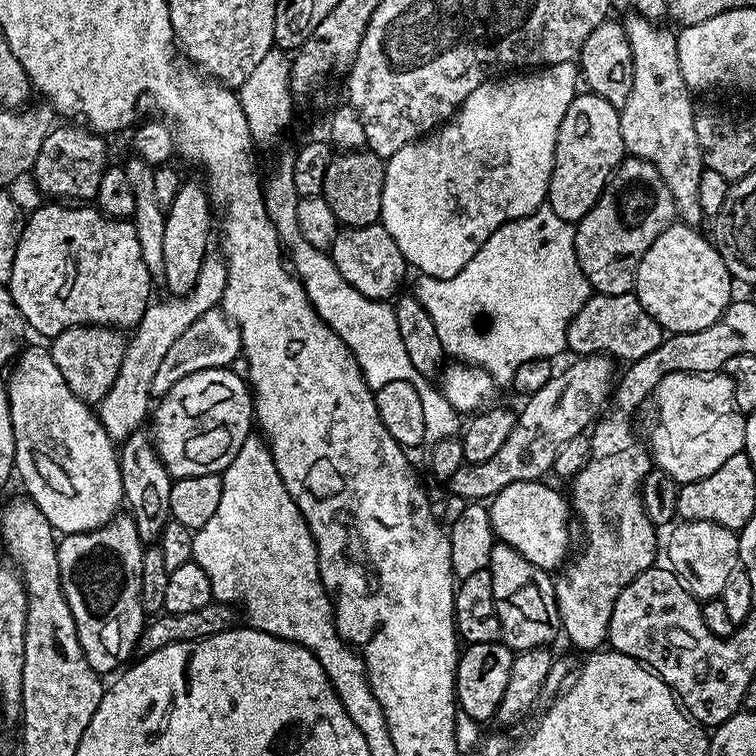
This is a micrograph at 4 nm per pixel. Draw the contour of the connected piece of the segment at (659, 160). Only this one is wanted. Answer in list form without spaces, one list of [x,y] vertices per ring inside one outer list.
[[[632,14],[627,18],[623,25],[634,62],[634,82],[626,106],[619,109],[624,151],[650,162],[662,174],[662,182],[670,186],[670,194],[674,194],[677,217],[685,224],[700,226],[706,217],[702,202],[698,202],[698,178],[702,178],[705,166],[696,133],[693,93],[678,66],[676,32],[660,28],[664,26],[644,16]]]

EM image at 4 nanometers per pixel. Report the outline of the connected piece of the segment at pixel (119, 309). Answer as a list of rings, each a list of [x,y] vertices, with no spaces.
[[[44,202],[33,216],[29,215],[24,221],[18,254],[14,254],[14,270],[10,270],[6,287],[25,325],[38,335],[51,338],[79,324],[102,324],[117,330],[135,329],[153,299],[152,283],[154,277],[146,262],[142,262],[138,234],[128,220],[113,220],[95,206]]]

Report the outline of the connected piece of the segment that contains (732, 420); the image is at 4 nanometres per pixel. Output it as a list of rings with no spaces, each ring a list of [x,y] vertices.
[[[671,372],[656,387],[656,425],[646,436],[655,467],[670,474],[679,485],[706,478],[726,462],[744,450],[745,413],[739,412],[734,402],[734,382],[723,374],[701,374],[699,372]]]

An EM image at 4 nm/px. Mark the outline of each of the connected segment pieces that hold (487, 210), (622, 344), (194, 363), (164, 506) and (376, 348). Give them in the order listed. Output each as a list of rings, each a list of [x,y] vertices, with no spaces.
[[[573,62],[549,64],[535,70],[524,70],[519,74],[504,74],[499,78],[485,80],[482,86],[478,86],[478,90],[474,90],[470,94],[470,98],[466,98],[466,102],[462,102],[462,106],[451,120],[441,124],[439,128],[429,132],[428,135],[421,136],[413,140],[412,143],[402,146],[402,150],[398,150],[393,156],[387,157],[379,223],[383,224],[385,230],[390,234],[390,238],[394,238],[394,242],[398,242],[398,250],[402,250],[404,259],[417,273],[434,278],[454,278],[454,274],[458,274],[458,270],[462,270],[466,266],[466,262],[470,262],[470,258],[474,258],[474,254],[478,254],[478,250],[484,245],[486,238],[490,238],[490,234],[494,234],[494,230],[498,230],[511,220],[528,216],[545,203],[554,162],[558,126],[562,122],[570,102],[578,95],[576,80],[578,84],[578,68]]]
[[[632,292],[613,296],[593,294],[570,322],[567,351],[576,352],[572,354],[577,357],[603,354],[617,361],[631,362],[646,358],[646,354],[654,354],[664,339],[666,333],[662,325],[646,314],[642,302]]]
[[[219,307],[206,310],[202,318],[190,322],[180,338],[175,339],[170,350],[166,350],[166,356],[162,358],[162,364],[152,379],[152,390],[157,397],[164,397],[182,378],[194,374],[198,370],[210,370],[211,368],[227,368],[233,362],[232,359],[241,355],[240,331],[236,325],[224,315]]]
[[[137,430],[128,435],[118,448],[120,461],[120,477],[124,491],[123,503],[126,505],[127,515],[131,516],[134,526],[138,530],[141,544],[152,546],[157,543],[170,519],[170,490],[174,483],[174,476],[168,473],[166,465],[160,461],[156,448],[144,430]]]
[[[286,154],[280,160],[280,169],[276,177],[266,186],[266,203],[268,216],[272,220],[276,233],[280,235],[281,245],[290,257],[291,267],[304,284],[310,302],[316,312],[346,342],[349,350],[356,355],[358,366],[366,378],[369,388],[375,390],[386,386],[386,382],[402,382],[412,380],[414,373],[410,366],[410,358],[404,356],[404,343],[398,338],[398,318],[396,309],[391,303],[383,300],[366,298],[342,274],[338,274],[338,266],[334,266],[328,252],[318,250],[302,238],[298,230],[298,193],[294,190],[294,162],[292,156]]]

